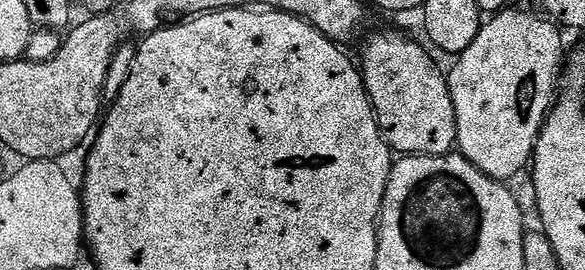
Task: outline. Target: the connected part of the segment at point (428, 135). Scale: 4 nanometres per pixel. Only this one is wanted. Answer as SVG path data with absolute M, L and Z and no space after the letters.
M375 34L363 50L361 73L371 106L375 109L375 118L379 121L379 133L399 156L438 156L452 153L457 146L457 120L451 90L447 86L447 74L439 71L438 64L431 59L432 51L423 46L399 34Z

